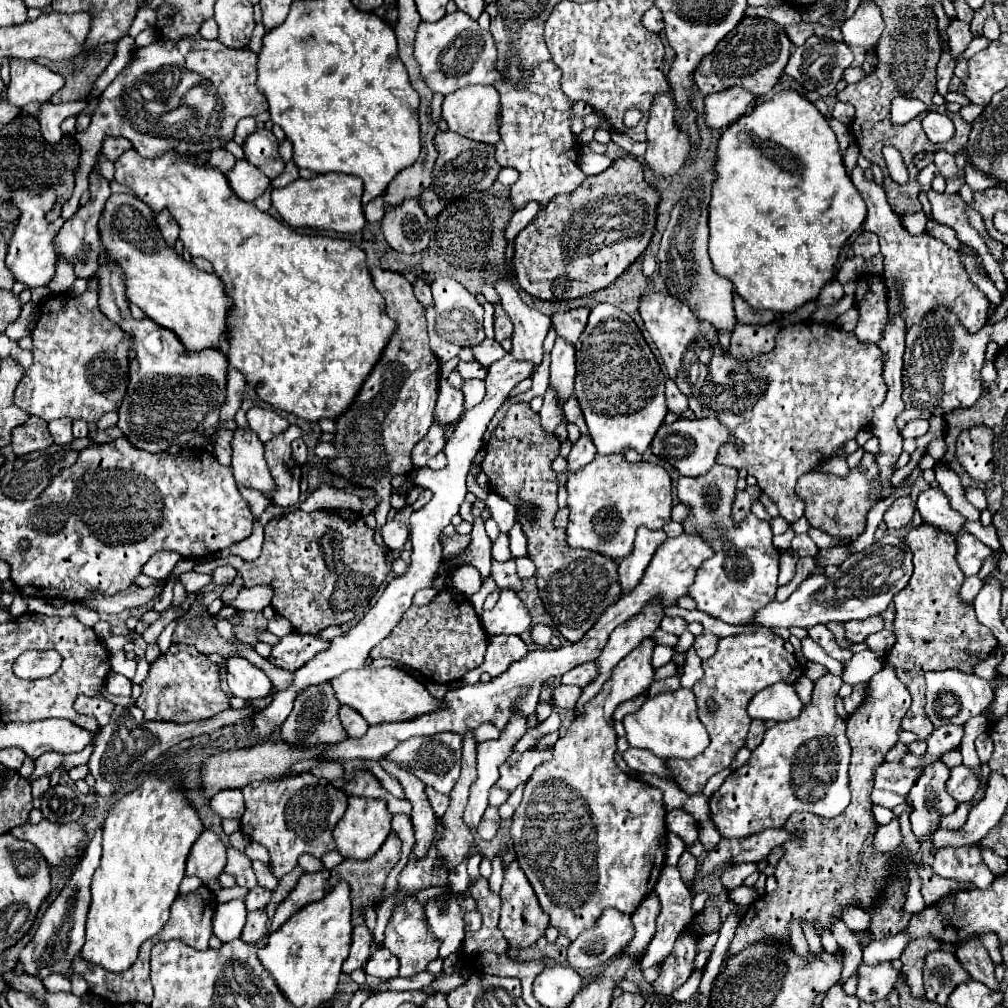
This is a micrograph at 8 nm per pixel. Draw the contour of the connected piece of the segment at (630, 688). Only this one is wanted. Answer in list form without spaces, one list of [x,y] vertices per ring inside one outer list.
[[[644,639],[618,667],[614,667],[610,679],[602,691],[590,699],[584,713],[578,715],[568,733],[554,745],[554,757],[538,765],[532,777],[524,785],[524,797],[512,817],[512,845],[516,859],[526,873],[544,913],[550,917],[560,935],[574,941],[582,931],[594,927],[604,909],[614,907],[620,913],[634,913],[636,907],[646,899],[664,869],[666,861],[666,809],[662,791],[636,777],[630,777],[614,763],[616,753],[616,731],[614,731],[614,709],[644,693],[654,681],[654,669],[650,667],[650,655],[654,639]]]

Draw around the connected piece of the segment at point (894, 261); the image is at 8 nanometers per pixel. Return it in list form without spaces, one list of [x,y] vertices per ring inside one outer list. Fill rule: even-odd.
[[[860,167],[854,169],[852,181],[856,189],[860,191],[866,207],[868,207],[868,217],[864,223],[866,231],[874,231],[880,237],[880,251],[884,255],[884,283],[888,287],[888,313],[900,315],[906,323],[906,329],[912,325],[920,323],[930,311],[936,311],[940,307],[948,309],[954,313],[960,321],[960,325],[968,333],[978,333],[986,325],[990,301],[986,295],[978,289],[978,285],[970,279],[960,253],[940,239],[922,233],[922,235],[912,235],[902,227],[902,221],[894,211],[890,209],[886,201],[886,193],[880,185],[874,181],[864,179],[864,173]],[[900,285],[900,291],[896,289]]]

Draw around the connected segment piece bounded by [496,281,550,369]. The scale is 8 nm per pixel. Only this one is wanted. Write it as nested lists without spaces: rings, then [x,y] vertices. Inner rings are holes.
[[[498,281],[496,291],[502,299],[504,311],[514,323],[510,355],[516,361],[528,361],[538,369],[542,361],[542,343],[550,329],[550,317],[528,307],[508,281]]]

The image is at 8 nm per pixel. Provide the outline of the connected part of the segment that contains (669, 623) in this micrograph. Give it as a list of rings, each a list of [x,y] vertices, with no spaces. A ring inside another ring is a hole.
[[[664,617],[660,623],[660,629],[666,633],[674,633],[674,635],[682,635],[688,629],[688,623],[682,617]]]

